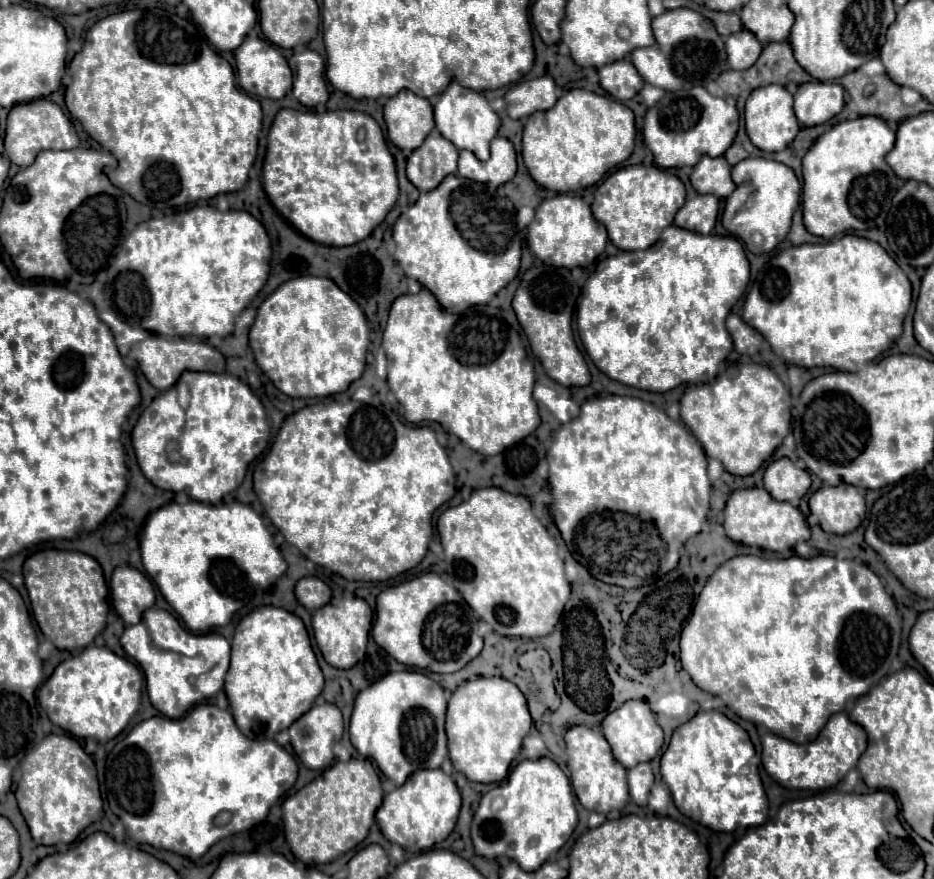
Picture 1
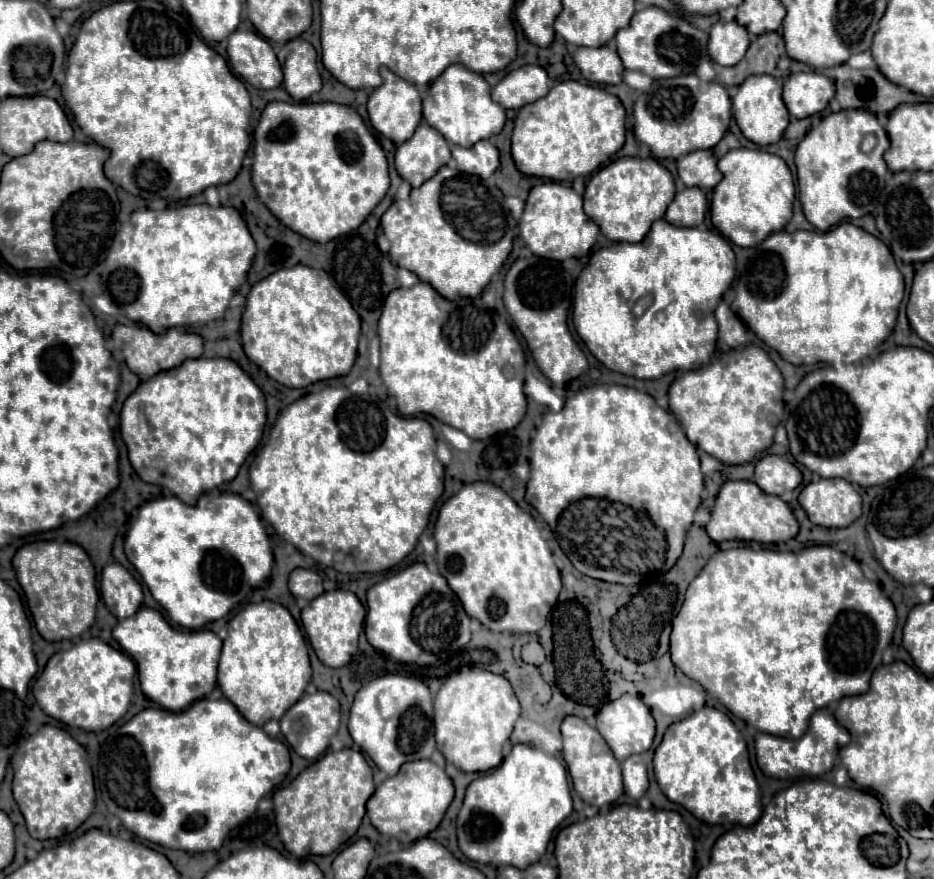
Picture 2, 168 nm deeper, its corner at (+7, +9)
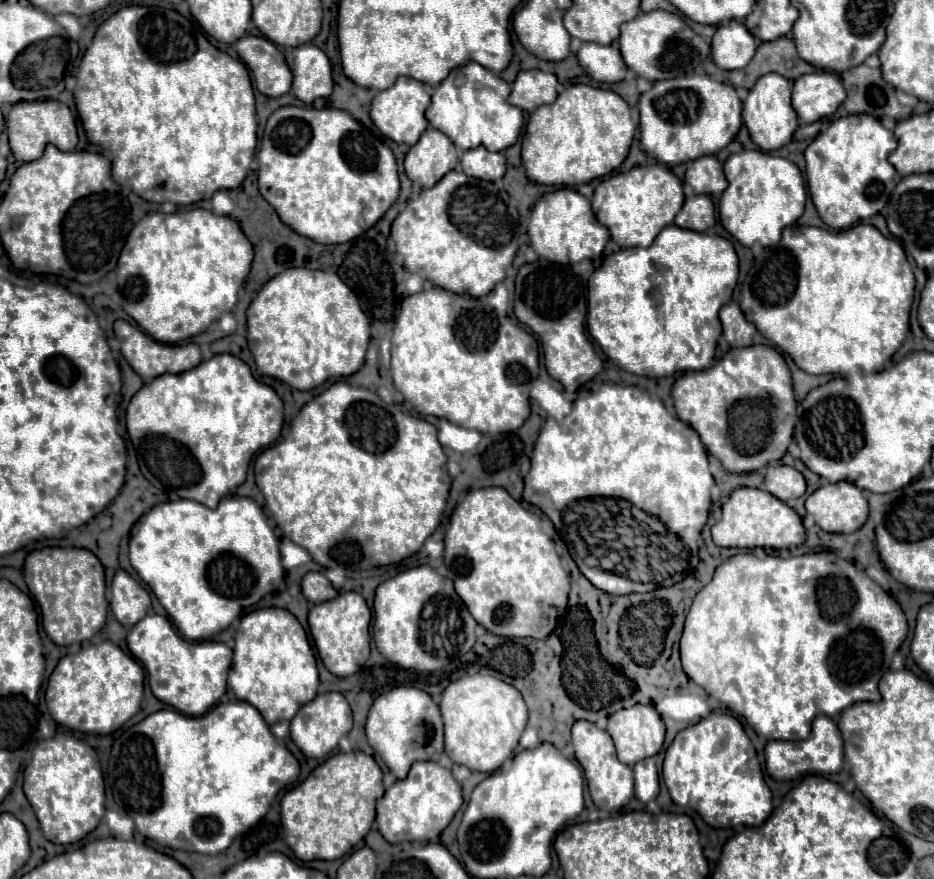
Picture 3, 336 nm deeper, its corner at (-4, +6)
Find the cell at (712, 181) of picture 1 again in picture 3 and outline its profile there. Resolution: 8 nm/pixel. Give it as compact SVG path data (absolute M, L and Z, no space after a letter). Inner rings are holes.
M703 156L689 162L685 182L697 194L721 194L727 188L723 164L715 156Z

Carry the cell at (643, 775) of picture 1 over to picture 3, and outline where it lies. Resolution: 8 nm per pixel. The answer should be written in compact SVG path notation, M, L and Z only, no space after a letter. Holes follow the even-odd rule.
M645 758L633 766L635 772L635 796L641 802L649 802L659 794L659 772L653 758Z

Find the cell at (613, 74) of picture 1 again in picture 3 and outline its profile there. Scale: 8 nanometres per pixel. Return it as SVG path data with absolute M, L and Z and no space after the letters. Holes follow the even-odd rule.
M583 42L583 46L577 52L579 64L585 68L585 72L595 82L621 82L627 74L627 66L621 58L621 52L615 44L601 46L595 42Z

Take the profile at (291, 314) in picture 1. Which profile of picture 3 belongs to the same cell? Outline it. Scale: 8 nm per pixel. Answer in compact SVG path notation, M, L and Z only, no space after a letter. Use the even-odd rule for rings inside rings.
M289 268L289 272L271 278L247 308L247 340L257 372L273 376L301 391L317 388L333 376L355 374L365 362L369 336L369 320L363 314L357 296L335 272Z

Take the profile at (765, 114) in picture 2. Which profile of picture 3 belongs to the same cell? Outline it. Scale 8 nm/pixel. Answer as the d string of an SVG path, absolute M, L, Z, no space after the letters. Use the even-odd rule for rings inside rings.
M765 74L749 90L747 100L743 102L743 122L749 128L751 140L761 150L777 150L791 142L793 132L799 126L797 114L791 106L791 82L779 74Z

